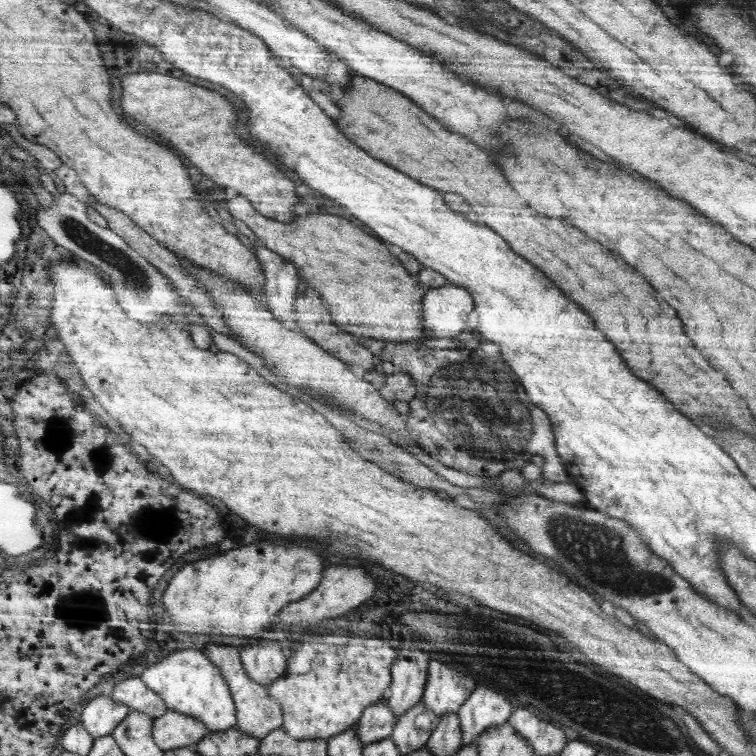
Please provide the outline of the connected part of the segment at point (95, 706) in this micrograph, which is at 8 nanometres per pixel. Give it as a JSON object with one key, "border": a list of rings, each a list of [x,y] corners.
{"border":[[[101,695],[88,703],[83,712],[83,724],[94,738],[112,735],[130,716],[131,707],[116,702],[113,696]]]}

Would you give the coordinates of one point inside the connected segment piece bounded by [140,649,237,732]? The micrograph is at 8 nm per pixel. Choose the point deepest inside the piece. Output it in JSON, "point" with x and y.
{"point":[188,682]}

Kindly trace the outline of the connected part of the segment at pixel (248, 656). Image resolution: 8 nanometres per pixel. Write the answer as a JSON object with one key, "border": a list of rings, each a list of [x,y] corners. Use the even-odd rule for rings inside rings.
{"border":[[[249,642],[242,644],[244,649],[240,651],[240,655],[242,658],[244,670],[247,671],[247,674],[258,682],[260,686],[264,686],[266,688],[270,688],[270,684],[274,682],[274,680],[278,680],[278,678],[282,678],[284,674],[286,674],[287,670],[287,659],[283,656],[281,652],[280,645],[277,642]]]}

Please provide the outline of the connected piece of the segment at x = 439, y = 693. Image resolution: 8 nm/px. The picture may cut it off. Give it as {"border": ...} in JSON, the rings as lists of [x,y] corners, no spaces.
{"border":[[[429,660],[430,676],[422,702],[436,716],[457,713],[477,688],[474,679],[453,670],[439,660]]]}

